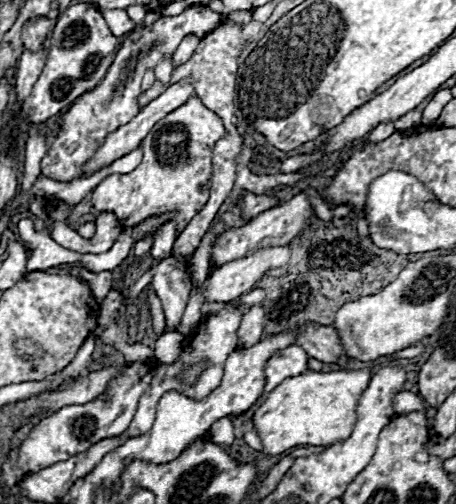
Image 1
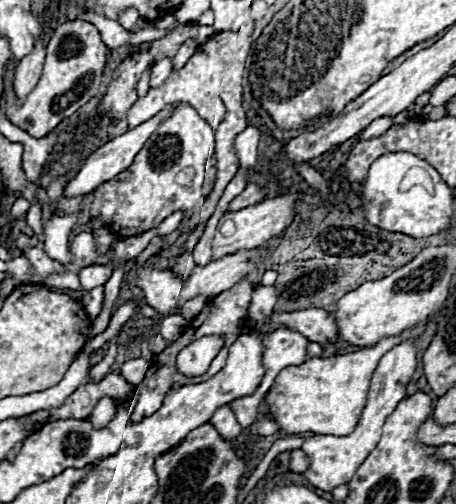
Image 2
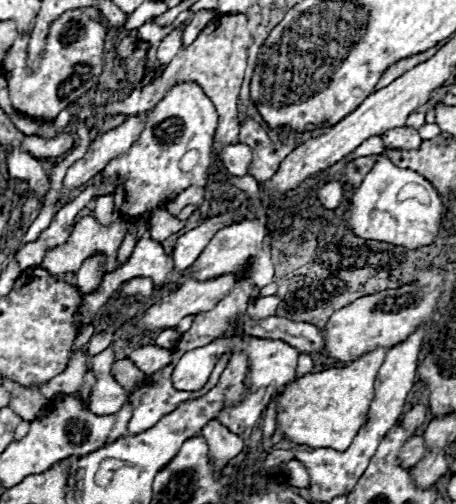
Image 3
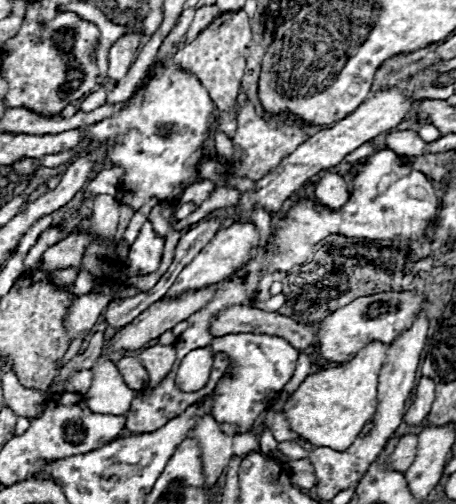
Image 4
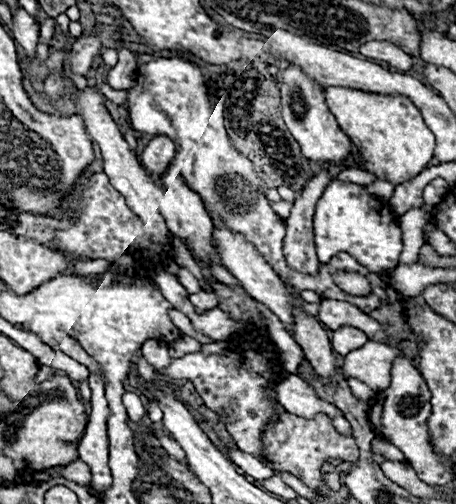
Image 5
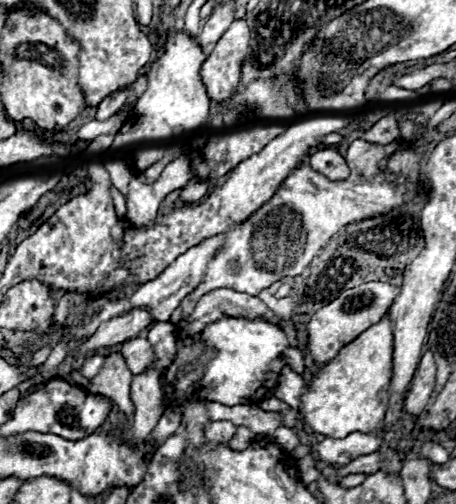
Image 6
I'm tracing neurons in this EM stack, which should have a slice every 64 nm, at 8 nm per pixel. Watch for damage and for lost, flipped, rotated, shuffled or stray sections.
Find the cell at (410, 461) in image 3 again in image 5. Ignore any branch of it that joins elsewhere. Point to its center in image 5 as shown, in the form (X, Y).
(450, 86)

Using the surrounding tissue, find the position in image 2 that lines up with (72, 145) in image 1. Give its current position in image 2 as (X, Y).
(67, 160)

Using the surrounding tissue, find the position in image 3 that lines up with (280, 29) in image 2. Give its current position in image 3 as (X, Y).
(275, 44)

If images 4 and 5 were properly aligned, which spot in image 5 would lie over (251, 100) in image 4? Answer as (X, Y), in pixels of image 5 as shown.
(70, 232)

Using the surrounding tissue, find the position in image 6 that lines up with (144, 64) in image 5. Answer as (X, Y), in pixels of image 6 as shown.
(418, 152)

